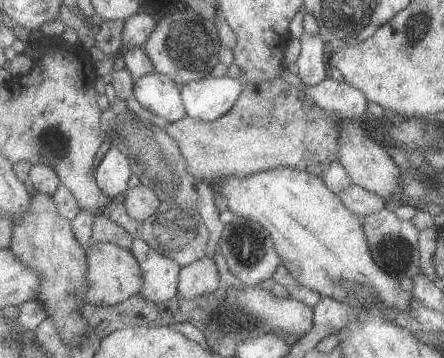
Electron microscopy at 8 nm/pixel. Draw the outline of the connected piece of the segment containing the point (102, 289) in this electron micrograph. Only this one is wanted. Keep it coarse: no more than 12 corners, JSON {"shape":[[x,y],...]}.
{"shape":[[99,242],[88,252],[86,304],[109,307],[142,294],[133,249]]}

